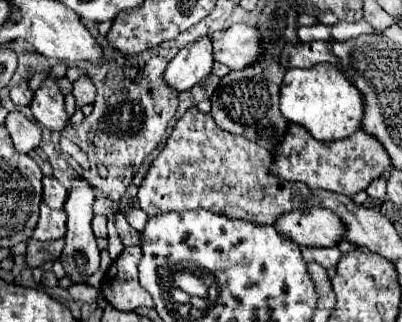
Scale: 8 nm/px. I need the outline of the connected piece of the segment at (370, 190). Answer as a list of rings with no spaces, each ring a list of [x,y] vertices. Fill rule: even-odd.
[[[375,179],[366,189],[367,194],[375,199],[381,199],[386,195],[386,181],[384,179]]]

